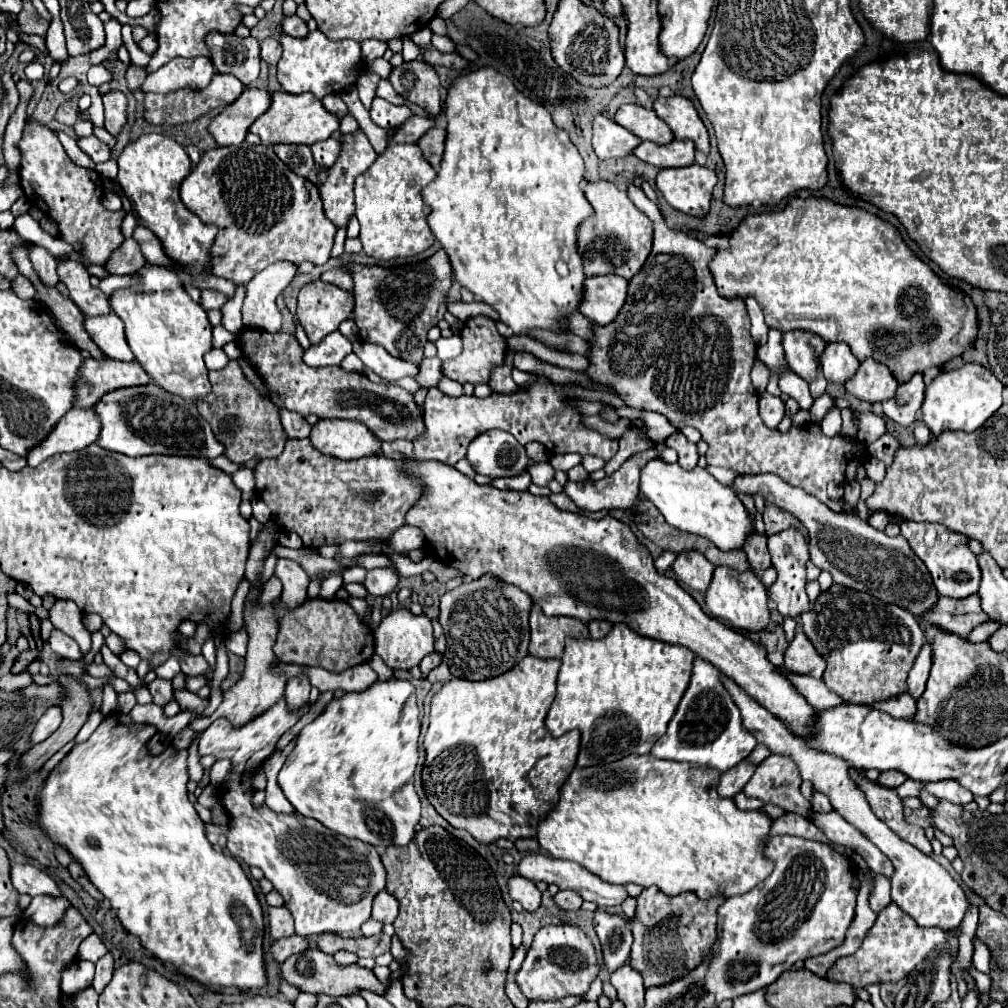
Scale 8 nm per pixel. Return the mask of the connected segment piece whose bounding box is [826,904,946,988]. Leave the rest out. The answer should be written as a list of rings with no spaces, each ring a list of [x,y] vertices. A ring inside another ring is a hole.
[[[890,904],[886,910],[882,910],[876,918],[876,924],[868,930],[868,936],[864,938],[862,946],[846,958],[838,958],[832,968],[828,970],[826,978],[836,982],[848,982],[856,988],[864,988],[874,982],[896,982],[906,978],[918,962],[926,958],[926,954],[944,944],[946,932],[938,928],[918,928],[910,916],[906,916],[896,904]]]

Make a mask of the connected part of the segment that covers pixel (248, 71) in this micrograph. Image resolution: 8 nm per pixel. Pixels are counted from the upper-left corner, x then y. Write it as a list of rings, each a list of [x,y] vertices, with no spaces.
[[[210,32],[206,42],[208,42],[208,48],[212,52],[212,62],[220,74],[232,74],[244,86],[248,86],[250,82],[254,82],[258,78],[258,74],[260,74],[260,46],[252,36],[240,38],[236,34],[218,34],[218,32],[212,34]]]

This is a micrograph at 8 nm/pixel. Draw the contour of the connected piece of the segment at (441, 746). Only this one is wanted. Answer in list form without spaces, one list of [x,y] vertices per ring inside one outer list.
[[[528,654],[522,664],[494,680],[474,684],[470,680],[454,678],[432,698],[430,726],[424,738],[426,762],[422,786],[426,798],[450,826],[468,830],[482,844],[492,844],[500,838],[510,842],[536,838],[538,822],[556,806],[558,792],[574,770],[580,732],[570,730],[560,738],[554,738],[544,724],[546,712],[556,696],[558,668],[560,660],[542,660]]]

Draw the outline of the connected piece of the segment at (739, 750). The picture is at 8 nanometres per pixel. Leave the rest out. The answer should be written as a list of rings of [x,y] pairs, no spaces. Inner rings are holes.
[[[694,660],[694,672],[690,686],[668,724],[668,732],[652,746],[654,758],[706,764],[720,772],[730,770],[734,764],[744,760],[756,746],[754,736],[742,728],[740,712],[730,700],[730,694],[720,682],[720,672],[706,660]]]

